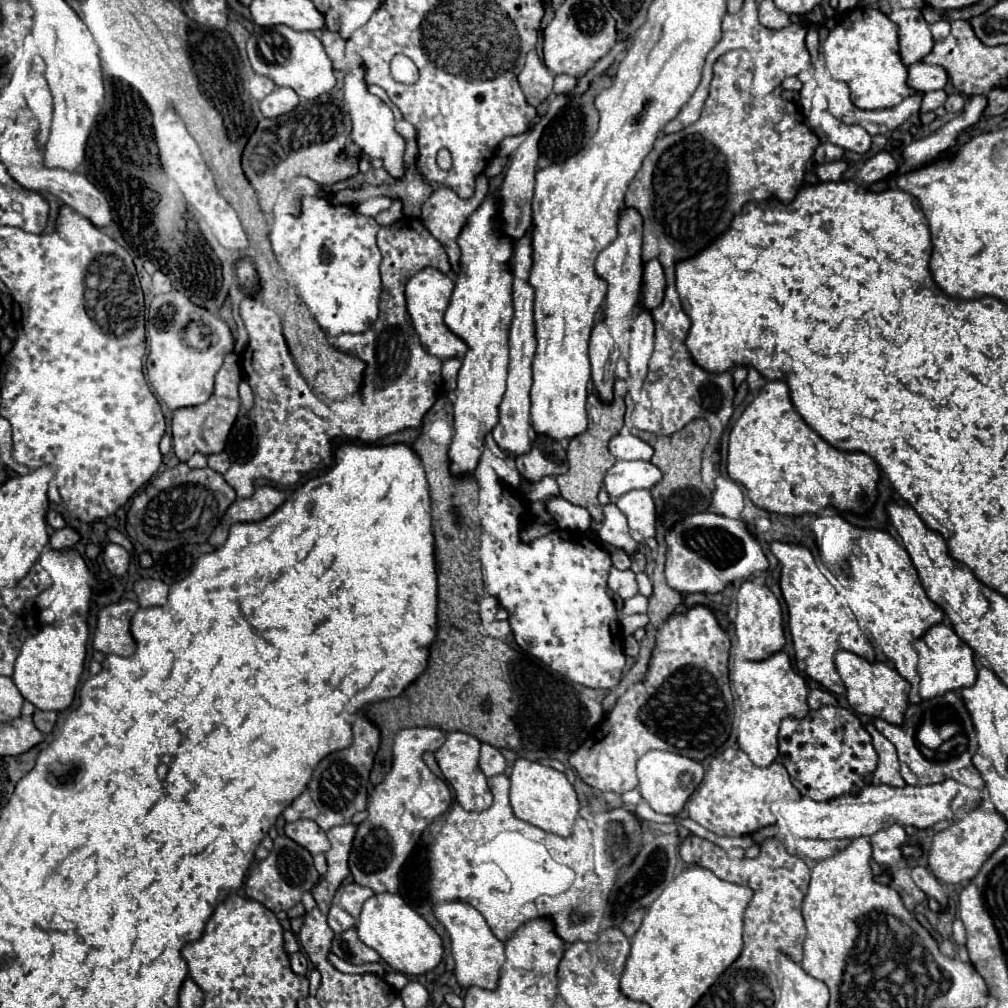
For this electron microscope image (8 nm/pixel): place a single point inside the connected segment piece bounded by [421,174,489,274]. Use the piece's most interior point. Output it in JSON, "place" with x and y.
{"place":[444,214]}

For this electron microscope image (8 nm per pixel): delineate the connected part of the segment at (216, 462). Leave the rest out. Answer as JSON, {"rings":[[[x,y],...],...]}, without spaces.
{"rings":[[[225,452],[211,454],[211,456],[209,456],[209,468],[213,468],[215,472],[219,472],[219,474],[225,474],[229,466],[231,466],[231,462],[229,462],[229,456],[227,456]]]}

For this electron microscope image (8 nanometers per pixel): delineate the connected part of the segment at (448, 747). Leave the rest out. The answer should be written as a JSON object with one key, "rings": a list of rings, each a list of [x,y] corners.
{"rings":[[[449,732],[447,742],[435,752],[435,760],[445,780],[451,784],[451,788],[455,790],[457,802],[465,810],[487,810],[493,802],[493,794],[487,786],[487,778],[479,768],[479,748],[481,748],[481,742],[475,736],[465,732]]]}

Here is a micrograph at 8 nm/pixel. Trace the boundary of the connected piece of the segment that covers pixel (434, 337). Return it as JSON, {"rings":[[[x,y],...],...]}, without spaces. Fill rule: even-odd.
{"rings":[[[427,268],[427,270],[421,270],[419,274],[415,274],[409,282],[407,282],[407,288],[405,288],[405,296],[407,296],[407,310],[409,310],[409,316],[413,320],[413,326],[419,334],[419,340],[423,342],[425,350],[437,358],[463,358],[465,352],[467,352],[467,344],[457,336],[453,334],[445,324],[443,324],[443,314],[449,306],[449,298],[453,294],[453,280],[435,270],[435,268]]]}

